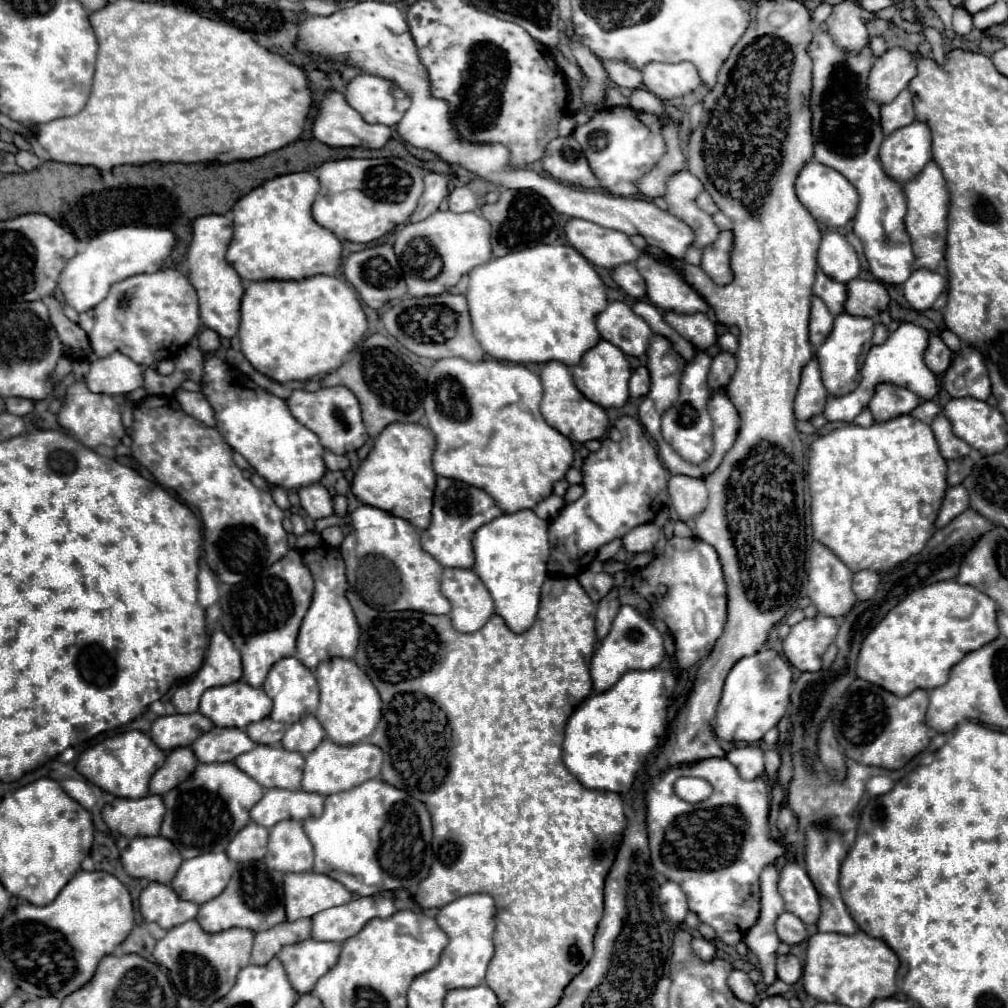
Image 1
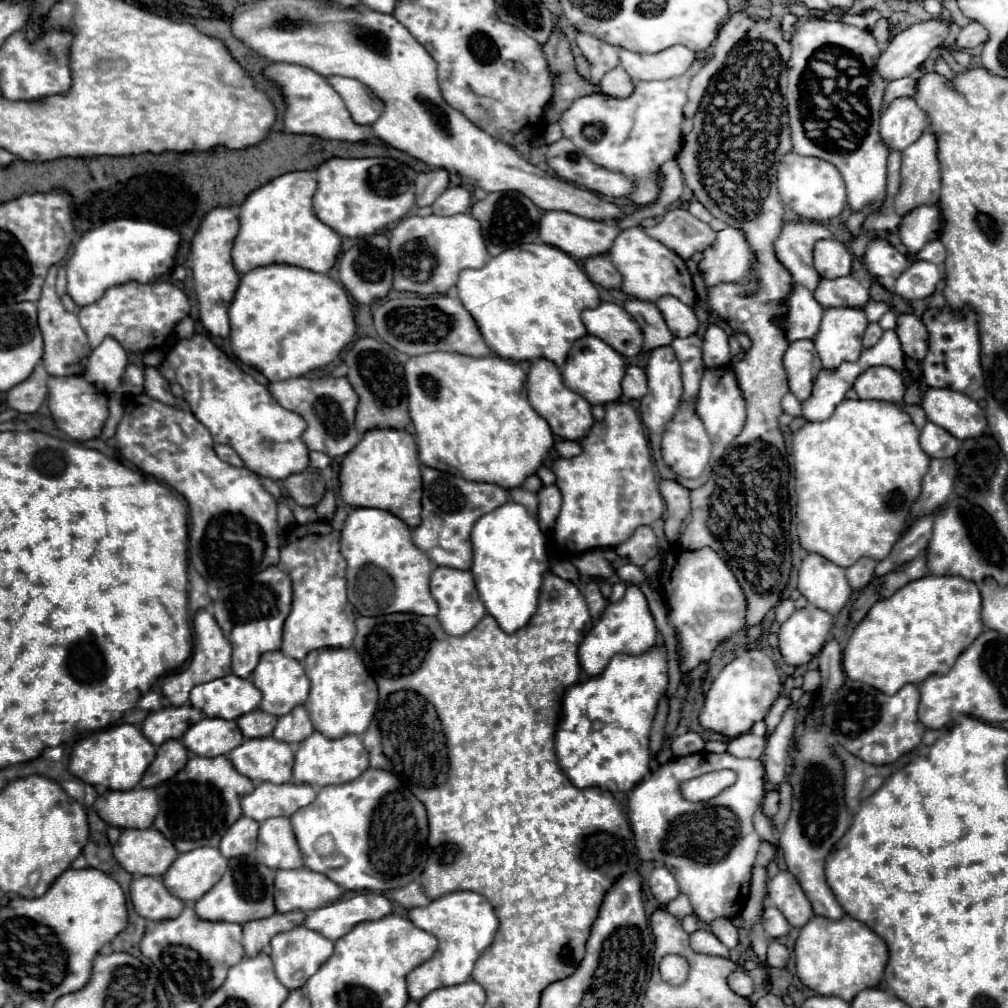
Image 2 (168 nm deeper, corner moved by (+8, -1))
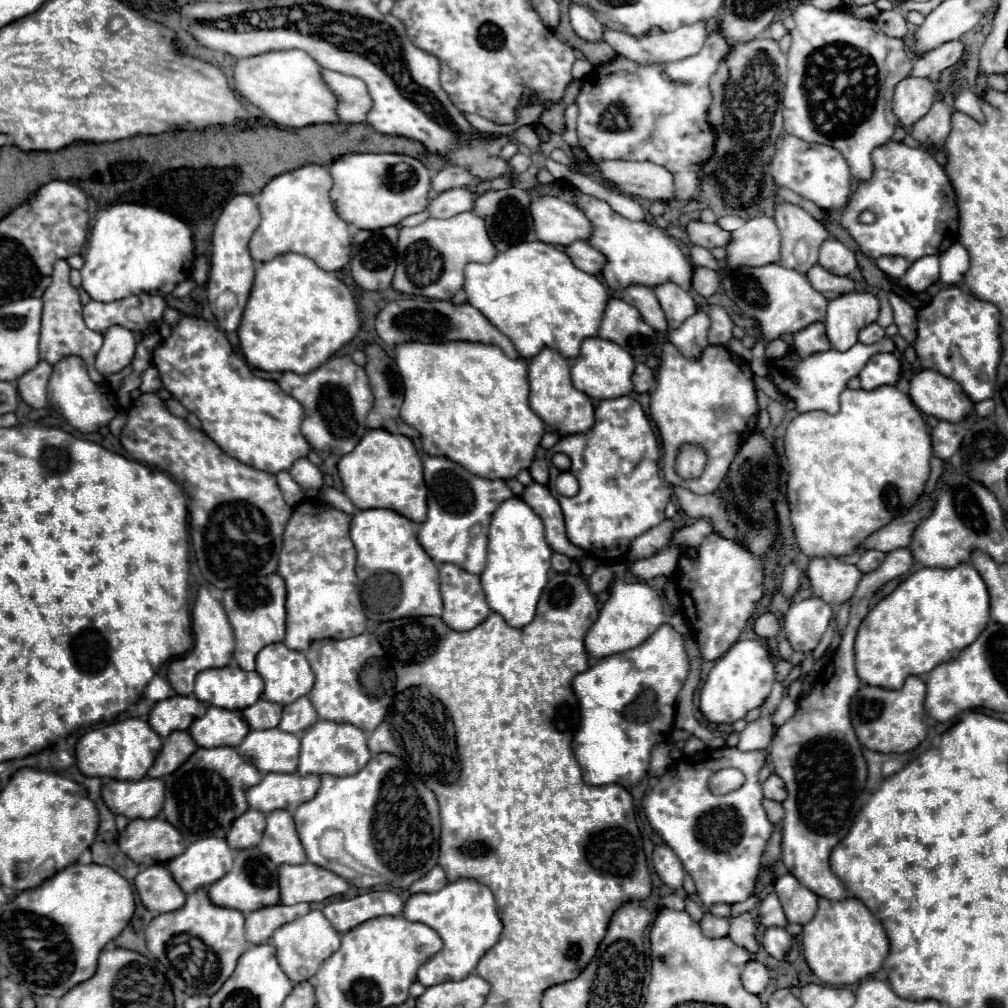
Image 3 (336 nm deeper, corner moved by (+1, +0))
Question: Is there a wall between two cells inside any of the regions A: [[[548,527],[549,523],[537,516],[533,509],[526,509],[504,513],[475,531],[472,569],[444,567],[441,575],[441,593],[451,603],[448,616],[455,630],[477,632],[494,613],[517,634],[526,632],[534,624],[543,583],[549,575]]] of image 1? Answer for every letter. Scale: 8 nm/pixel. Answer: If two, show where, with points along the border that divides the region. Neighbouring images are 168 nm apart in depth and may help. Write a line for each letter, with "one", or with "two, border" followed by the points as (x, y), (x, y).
A: two, border (471, 569), (489, 593), (495, 612)

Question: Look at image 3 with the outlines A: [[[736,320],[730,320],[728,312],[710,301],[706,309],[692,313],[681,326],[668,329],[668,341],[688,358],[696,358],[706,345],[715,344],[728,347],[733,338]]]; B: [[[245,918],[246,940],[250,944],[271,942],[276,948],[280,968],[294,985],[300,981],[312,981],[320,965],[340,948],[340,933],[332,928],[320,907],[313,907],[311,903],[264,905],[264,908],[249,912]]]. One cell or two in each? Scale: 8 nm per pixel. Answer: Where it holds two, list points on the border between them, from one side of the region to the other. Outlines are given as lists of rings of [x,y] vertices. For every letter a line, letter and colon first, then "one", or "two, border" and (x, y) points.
A: two, border (706, 309), (709, 319), (707, 329), (707, 340), (709, 342)
B: two, border (312, 906), (303, 915), (283, 923), (271, 935), (270, 941)

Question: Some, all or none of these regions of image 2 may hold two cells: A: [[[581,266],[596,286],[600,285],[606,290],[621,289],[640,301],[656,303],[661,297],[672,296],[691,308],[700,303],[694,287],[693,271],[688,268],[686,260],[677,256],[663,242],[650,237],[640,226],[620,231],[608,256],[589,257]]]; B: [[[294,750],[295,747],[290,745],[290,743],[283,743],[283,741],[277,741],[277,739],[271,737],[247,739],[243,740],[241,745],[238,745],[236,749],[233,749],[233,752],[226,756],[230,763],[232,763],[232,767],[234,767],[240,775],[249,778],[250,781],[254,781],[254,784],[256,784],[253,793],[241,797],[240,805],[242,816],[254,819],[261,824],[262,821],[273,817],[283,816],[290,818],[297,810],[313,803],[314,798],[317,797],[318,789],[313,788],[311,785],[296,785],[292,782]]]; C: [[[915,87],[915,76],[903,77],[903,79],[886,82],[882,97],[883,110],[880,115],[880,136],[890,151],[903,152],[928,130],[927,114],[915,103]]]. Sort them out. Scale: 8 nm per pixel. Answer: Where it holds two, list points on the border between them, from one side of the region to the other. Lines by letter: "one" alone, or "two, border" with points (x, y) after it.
A: two, border (608, 256), (622, 276), (620, 288)
B: two, border (291, 782), (286, 781), (274, 784), (263, 781), (256, 784)
C: two, border (913, 96), (895, 98), (883, 109)

